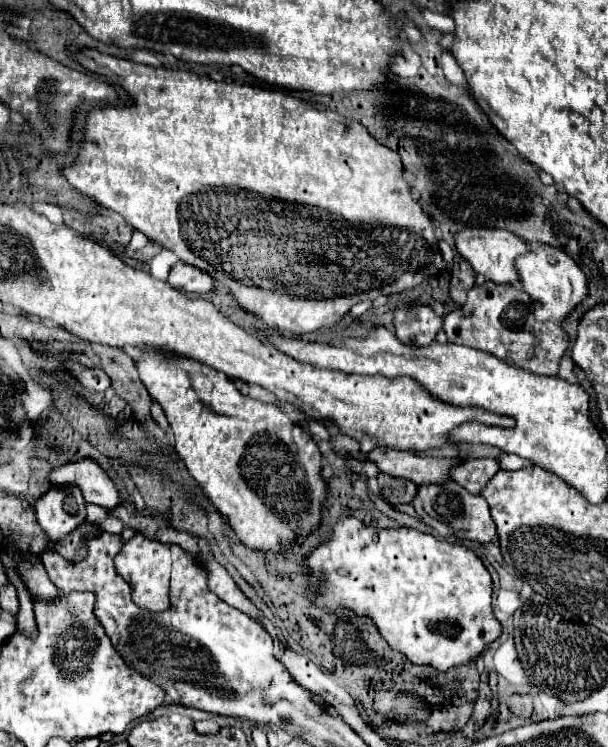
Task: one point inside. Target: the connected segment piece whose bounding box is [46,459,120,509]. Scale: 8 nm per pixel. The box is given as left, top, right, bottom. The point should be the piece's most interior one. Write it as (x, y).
(97, 487)

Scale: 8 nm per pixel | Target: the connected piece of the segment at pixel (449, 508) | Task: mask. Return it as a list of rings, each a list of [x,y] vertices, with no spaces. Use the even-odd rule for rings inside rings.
[[[448,481],[442,485],[436,485],[436,483],[420,485],[416,497],[412,499],[412,505],[416,513],[420,515],[420,519],[432,529],[436,529],[446,539],[450,537],[470,539],[470,541],[478,541],[484,545],[496,537],[496,525],[492,523],[488,503],[480,495],[468,493],[464,487],[460,487],[454,481]]]

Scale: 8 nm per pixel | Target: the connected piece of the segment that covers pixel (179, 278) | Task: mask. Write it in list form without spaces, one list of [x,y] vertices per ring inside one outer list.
[[[176,263],[168,283],[172,287],[176,287],[178,291],[186,291],[186,293],[210,293],[214,291],[214,279],[206,273],[200,271],[198,267],[186,265],[186,263]]]

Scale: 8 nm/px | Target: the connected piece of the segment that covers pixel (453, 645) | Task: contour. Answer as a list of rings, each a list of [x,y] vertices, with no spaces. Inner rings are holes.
[[[342,517],[332,537],[314,547],[304,561],[308,575],[306,595],[318,609],[336,613],[348,609],[358,617],[368,617],[390,649],[404,655],[414,665],[426,665],[438,673],[468,665],[502,635],[502,625],[492,613],[492,577],[480,557],[464,545],[440,541],[412,527],[378,529],[364,525],[356,517]]]

